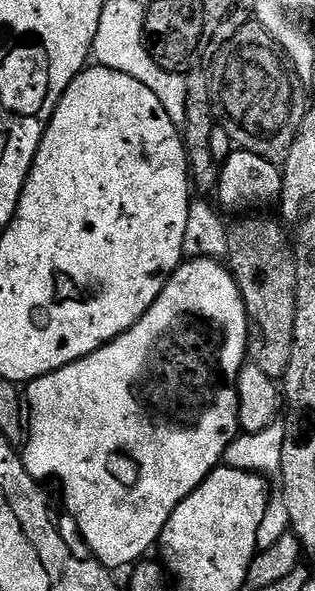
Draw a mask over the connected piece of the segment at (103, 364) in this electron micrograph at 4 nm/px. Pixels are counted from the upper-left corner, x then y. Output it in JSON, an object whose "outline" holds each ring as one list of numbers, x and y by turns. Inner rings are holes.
{"outline":[[195,257,183,260,175,273,166,281,156,303,131,329,124,331,114,341,100,347,92,355,74,361,43,377,29,382,24,389,24,405,28,410,28,436,22,462,28,467,28,475,42,483,45,477,55,477,62,484,66,496,66,509,74,516,86,545,101,564,118,571,121,565,133,566,143,560,150,548,159,544,162,529,168,523,172,511,189,493,196,491,200,483,213,469,223,464,226,448,239,436,238,423,238,373,248,361,248,345,245,340,238,341,238,325,234,322,234,312,240,309,240,294,234,281,234,274,221,260,212,257]]}

